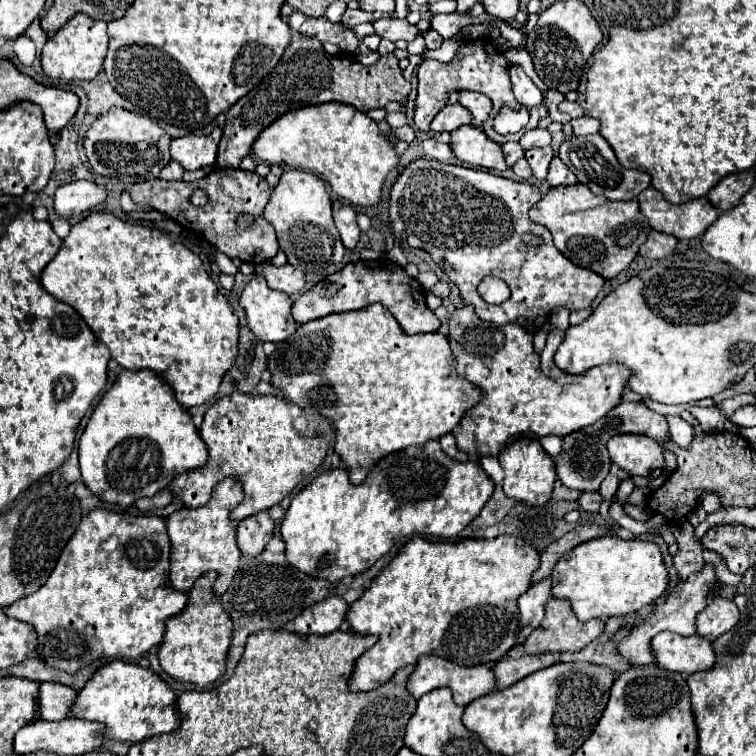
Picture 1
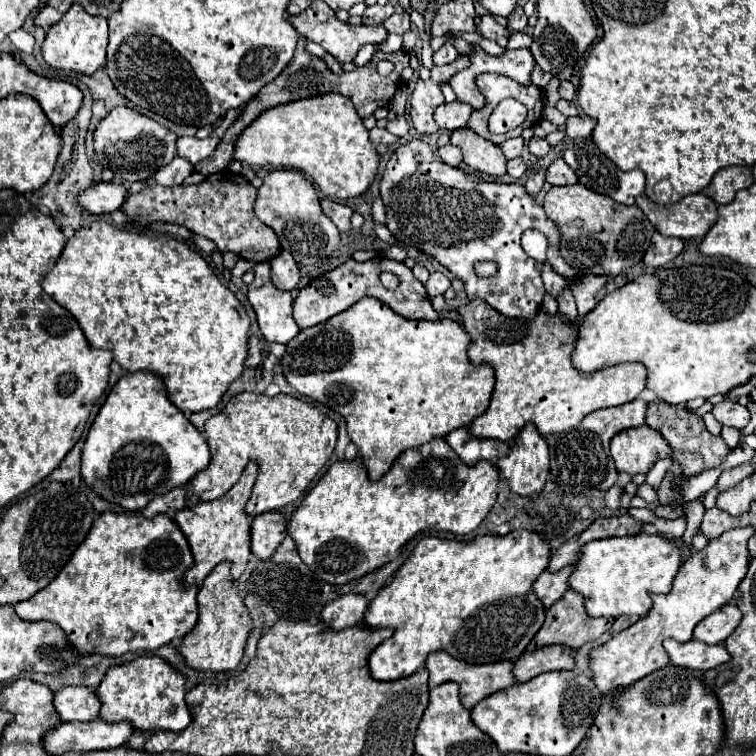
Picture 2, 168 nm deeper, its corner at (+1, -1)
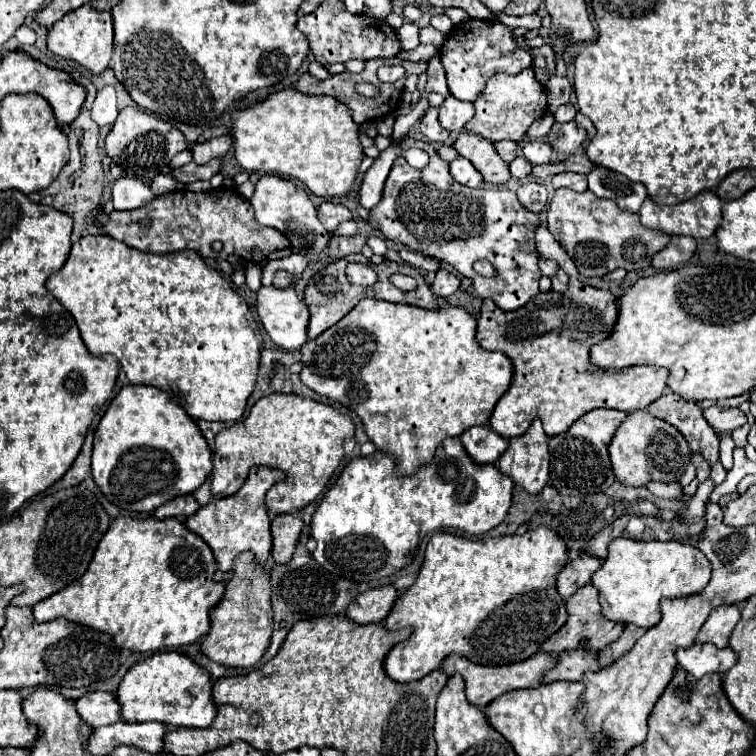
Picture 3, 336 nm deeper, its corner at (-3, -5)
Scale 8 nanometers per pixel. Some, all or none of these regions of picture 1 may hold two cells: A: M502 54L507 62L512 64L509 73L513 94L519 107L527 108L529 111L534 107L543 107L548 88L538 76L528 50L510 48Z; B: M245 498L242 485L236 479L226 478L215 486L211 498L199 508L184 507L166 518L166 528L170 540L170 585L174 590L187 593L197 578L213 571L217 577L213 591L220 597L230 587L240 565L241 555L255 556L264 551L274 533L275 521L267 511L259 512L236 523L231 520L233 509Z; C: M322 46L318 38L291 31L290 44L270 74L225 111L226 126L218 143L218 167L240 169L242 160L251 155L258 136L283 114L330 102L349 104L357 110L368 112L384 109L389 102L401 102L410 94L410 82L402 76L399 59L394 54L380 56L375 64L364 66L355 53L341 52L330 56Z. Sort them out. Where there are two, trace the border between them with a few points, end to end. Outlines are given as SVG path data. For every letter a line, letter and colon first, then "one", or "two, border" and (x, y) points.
A: two, border (512, 64), (517, 63), (544, 93)
B: two, border (236, 523), (236, 545), (241, 554)
C: one

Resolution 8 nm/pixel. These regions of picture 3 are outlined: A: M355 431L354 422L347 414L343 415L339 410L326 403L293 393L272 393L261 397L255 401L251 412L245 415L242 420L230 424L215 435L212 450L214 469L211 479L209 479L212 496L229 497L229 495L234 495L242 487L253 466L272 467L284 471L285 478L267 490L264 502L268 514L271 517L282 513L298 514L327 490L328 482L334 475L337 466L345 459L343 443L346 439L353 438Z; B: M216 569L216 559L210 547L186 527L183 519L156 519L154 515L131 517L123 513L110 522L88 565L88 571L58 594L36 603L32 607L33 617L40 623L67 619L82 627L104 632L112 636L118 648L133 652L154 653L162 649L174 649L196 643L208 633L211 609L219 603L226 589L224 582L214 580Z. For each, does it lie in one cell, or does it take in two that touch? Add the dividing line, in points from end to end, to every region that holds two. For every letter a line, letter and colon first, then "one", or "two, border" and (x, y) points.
A: one
B: one

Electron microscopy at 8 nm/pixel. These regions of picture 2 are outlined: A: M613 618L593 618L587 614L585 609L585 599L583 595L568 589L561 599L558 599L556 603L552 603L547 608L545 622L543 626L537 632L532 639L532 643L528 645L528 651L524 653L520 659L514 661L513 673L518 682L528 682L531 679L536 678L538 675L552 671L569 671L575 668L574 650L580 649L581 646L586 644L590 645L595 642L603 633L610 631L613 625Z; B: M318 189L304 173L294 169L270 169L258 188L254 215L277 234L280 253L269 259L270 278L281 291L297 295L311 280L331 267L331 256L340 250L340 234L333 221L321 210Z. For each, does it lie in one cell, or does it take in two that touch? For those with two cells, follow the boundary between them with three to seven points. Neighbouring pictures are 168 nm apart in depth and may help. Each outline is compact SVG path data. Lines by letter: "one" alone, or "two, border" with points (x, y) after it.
A: two, border (574, 649), (563, 643), (557, 643), (528, 651)
B: two, border (280, 250), (286, 250), (292, 256), (299, 269), (300, 279), (290, 292)

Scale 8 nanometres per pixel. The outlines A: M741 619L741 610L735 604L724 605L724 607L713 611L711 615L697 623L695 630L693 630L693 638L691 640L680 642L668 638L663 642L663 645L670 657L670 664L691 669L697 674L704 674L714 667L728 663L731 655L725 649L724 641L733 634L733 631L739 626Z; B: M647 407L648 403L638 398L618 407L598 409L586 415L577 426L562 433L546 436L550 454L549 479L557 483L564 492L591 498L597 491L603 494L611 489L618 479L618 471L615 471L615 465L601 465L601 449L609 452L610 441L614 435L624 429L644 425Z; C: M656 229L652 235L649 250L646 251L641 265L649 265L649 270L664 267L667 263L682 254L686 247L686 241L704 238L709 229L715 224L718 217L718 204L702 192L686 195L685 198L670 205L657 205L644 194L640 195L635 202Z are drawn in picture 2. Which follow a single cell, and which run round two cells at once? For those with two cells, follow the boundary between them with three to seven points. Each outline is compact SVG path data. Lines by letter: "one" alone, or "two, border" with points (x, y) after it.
A: two, border (693, 638), (706, 644), (723, 644)
B: one
C: two, border (656, 232), (676, 236), (685, 241)

